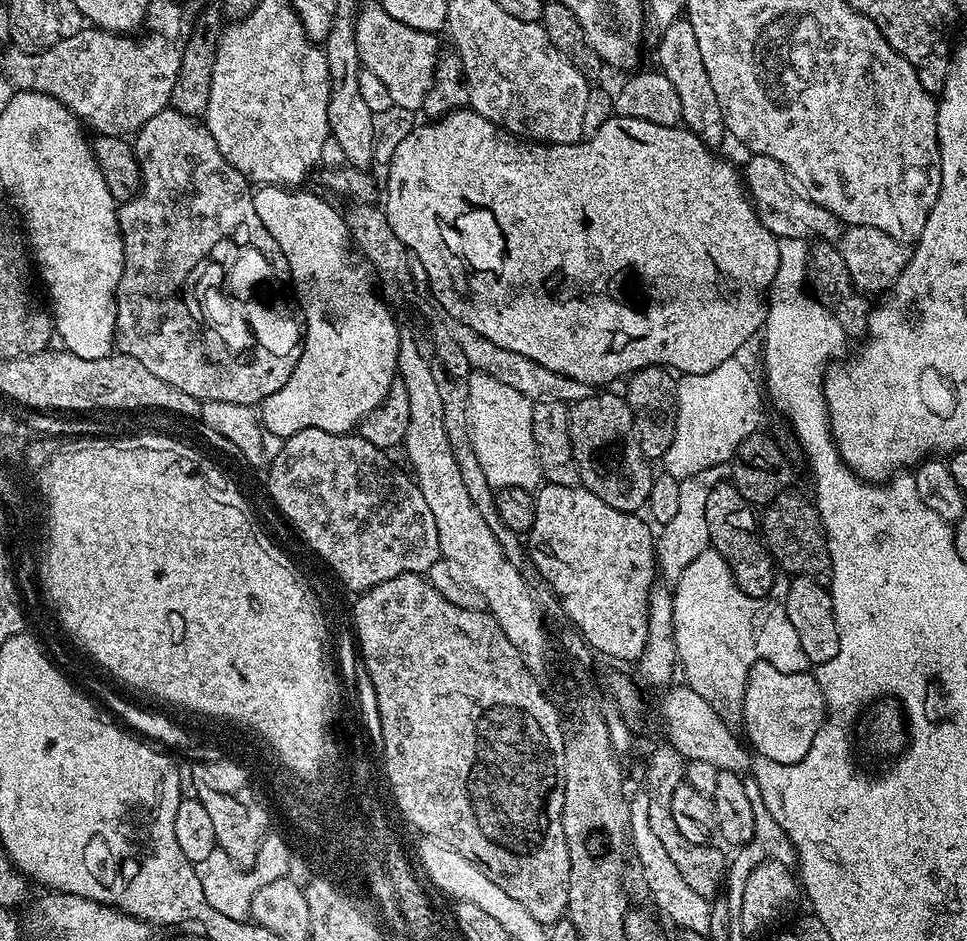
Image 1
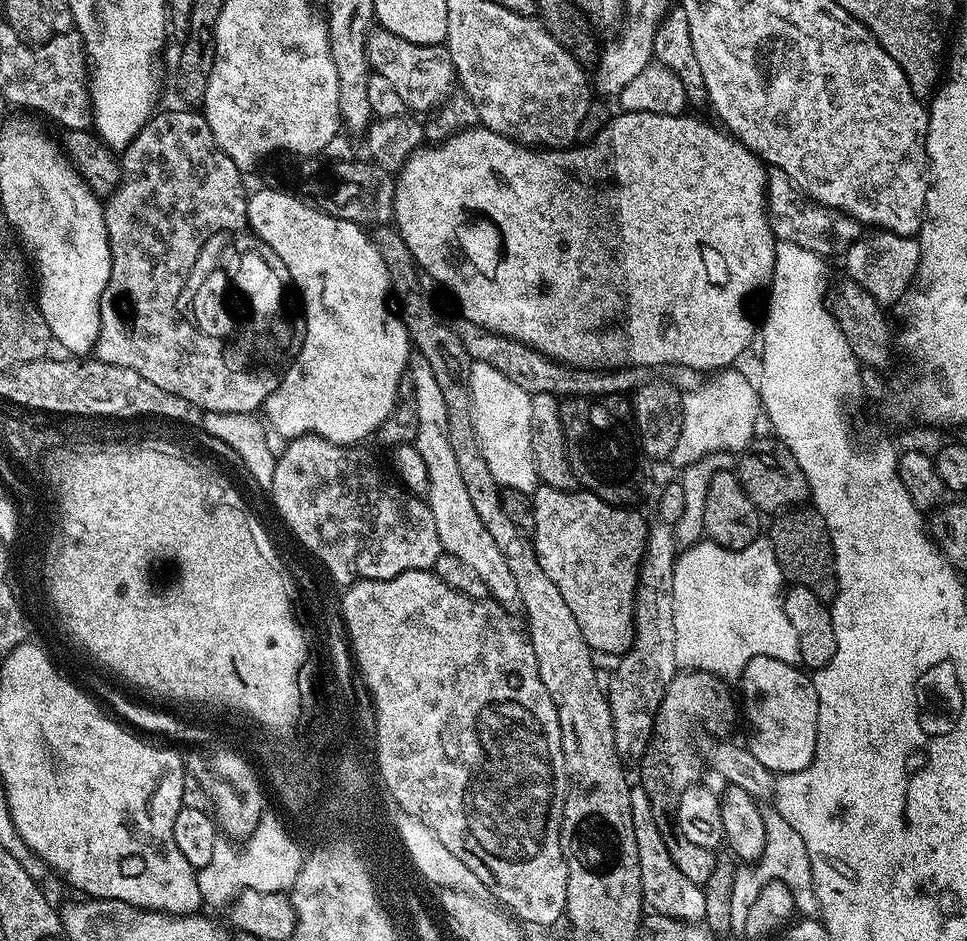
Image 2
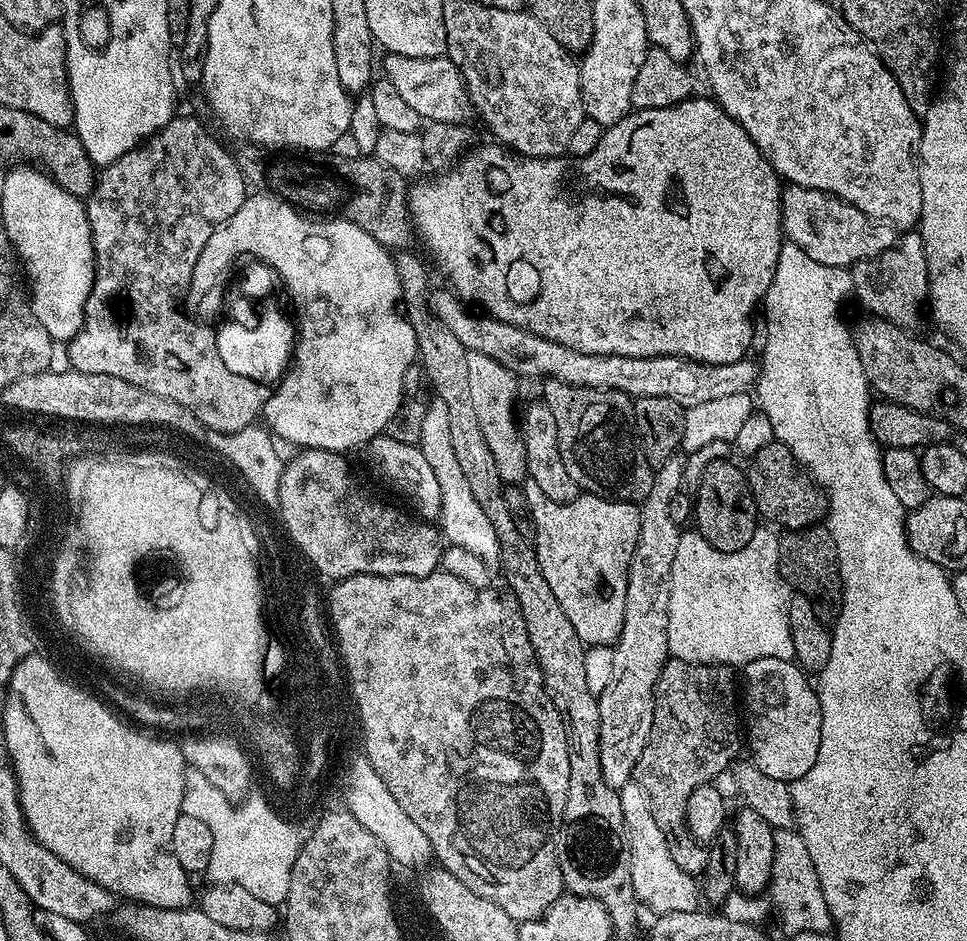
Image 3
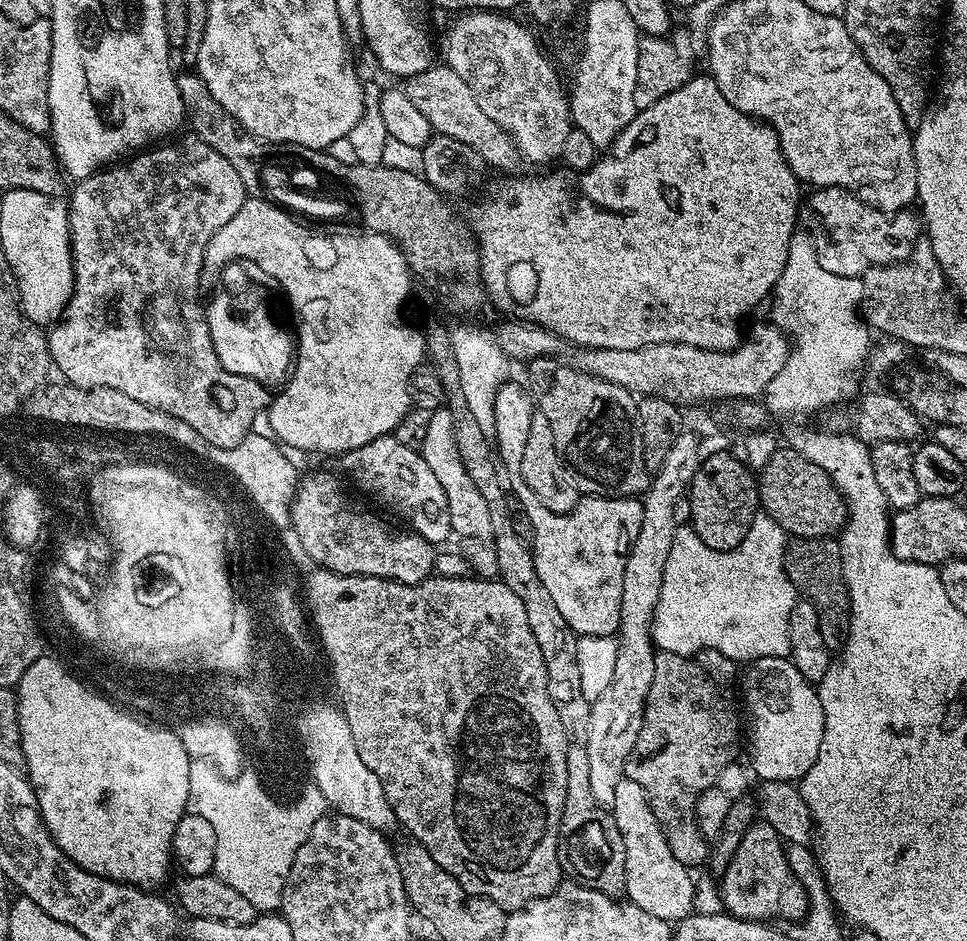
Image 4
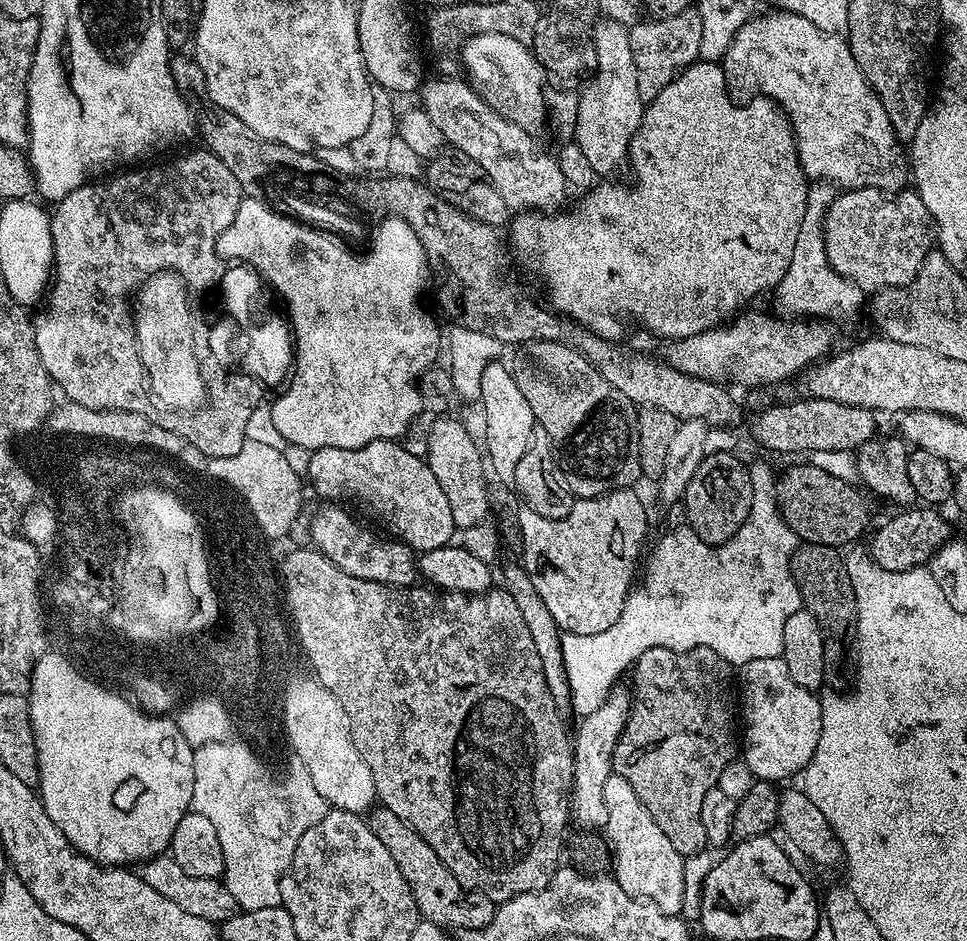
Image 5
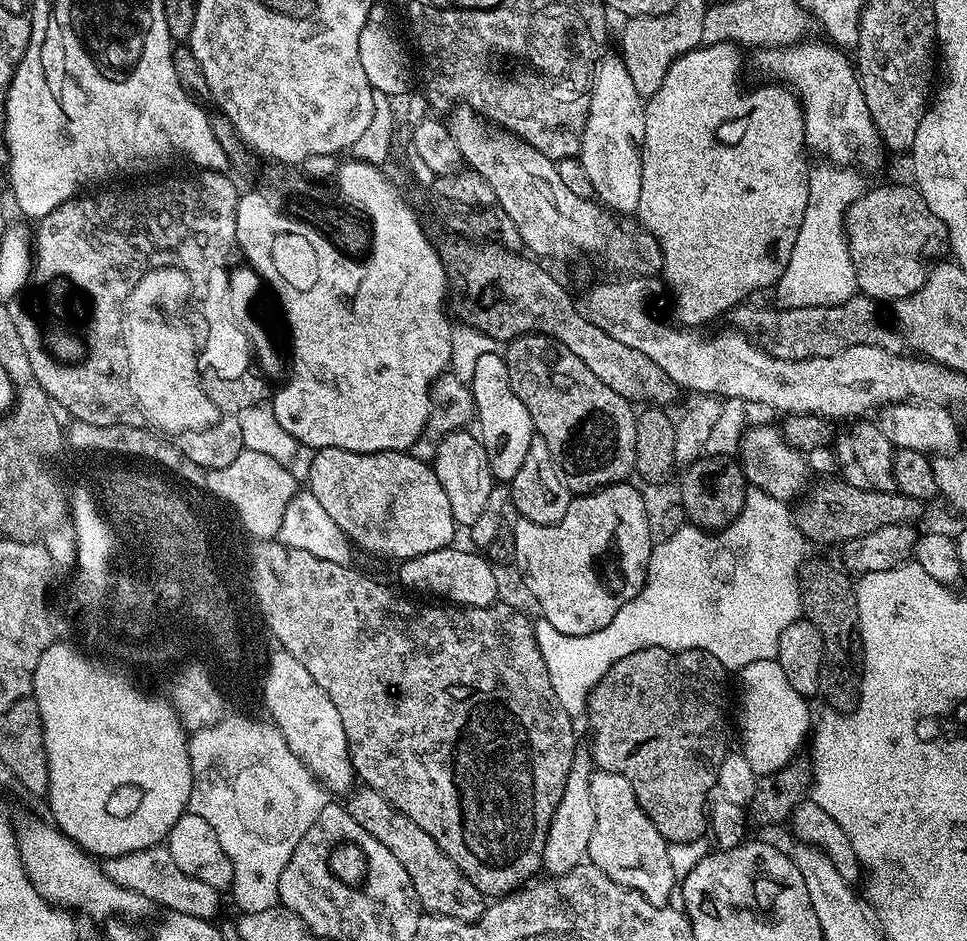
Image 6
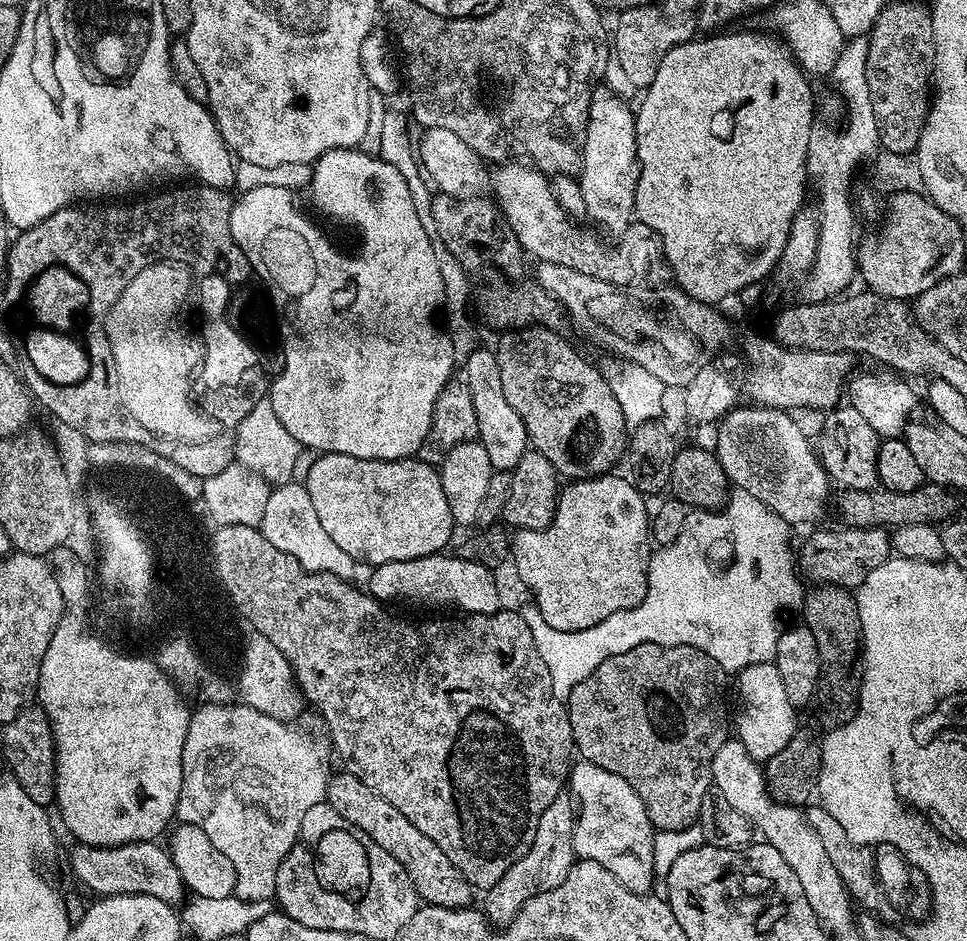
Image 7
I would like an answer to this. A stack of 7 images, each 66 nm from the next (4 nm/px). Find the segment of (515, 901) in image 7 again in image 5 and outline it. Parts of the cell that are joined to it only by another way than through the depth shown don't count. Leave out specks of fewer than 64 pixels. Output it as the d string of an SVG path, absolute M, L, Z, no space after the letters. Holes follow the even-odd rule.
M613 687L602 706L594 710L594 714L583 717L579 721L580 729L575 729L572 740L572 794L570 797L570 812L584 828L603 829L606 822L606 802L602 802L602 786L606 778L613 775L612 755L614 746L624 727L628 716L632 713L632 698L627 687Z

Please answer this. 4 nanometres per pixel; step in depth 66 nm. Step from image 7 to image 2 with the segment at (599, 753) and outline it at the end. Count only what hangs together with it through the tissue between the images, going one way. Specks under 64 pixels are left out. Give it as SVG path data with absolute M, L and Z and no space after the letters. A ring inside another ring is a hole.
M677 671L666 686L662 702L658 706L658 714L654 722L652 737L648 748L638 761L640 767L639 787L643 788L646 798L650 798L650 810L654 810L654 822L666 842L666 850L670 858L674 858L674 866L690 878L690 882L703 886L714 870L717 853L706 846L698 846L690 842L690 838L682 835L676 826L676 811L682 798L682 790L697 783L702 776L702 756L696 753L692 745L692 731L696 724L701 724L710 731L720 734L736 720L738 704L732 701L732 692L721 677L709 672Z

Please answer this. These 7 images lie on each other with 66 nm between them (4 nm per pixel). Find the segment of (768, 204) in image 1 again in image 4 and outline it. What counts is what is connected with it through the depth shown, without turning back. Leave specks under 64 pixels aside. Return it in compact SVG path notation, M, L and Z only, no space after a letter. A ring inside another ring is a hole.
M816 188L813 193L809 200L807 197L803 201L798 216L814 242L818 262L822 262L822 267L830 270L830 274L863 277L864 272L871 268L883 264L897 264L908 259L917 240L921 239L922 220L915 211L883 212L881 208L868 203L867 199L861 198L857 193L849 192L846 188Z

